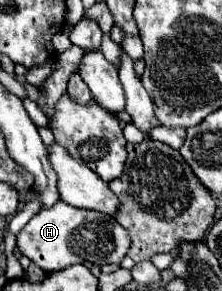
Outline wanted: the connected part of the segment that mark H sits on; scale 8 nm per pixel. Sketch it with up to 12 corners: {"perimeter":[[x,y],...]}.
{"perimeter":[[63,201],[41,209],[17,247],[45,273],[121,263],[117,219]]}

